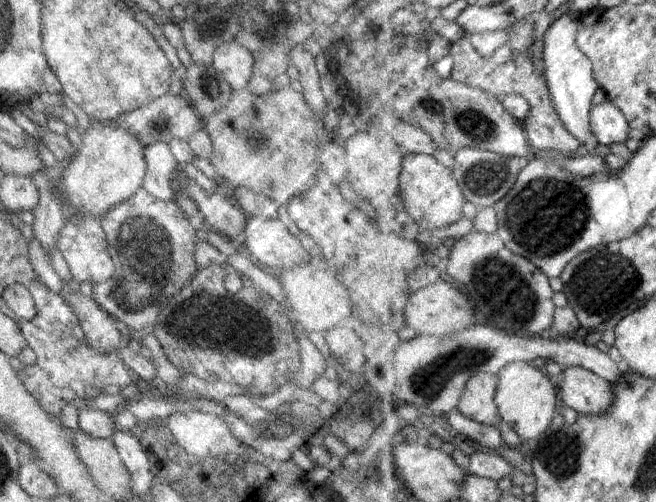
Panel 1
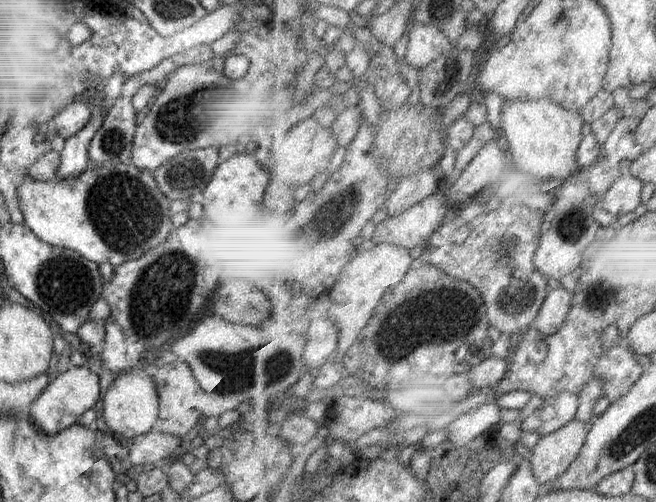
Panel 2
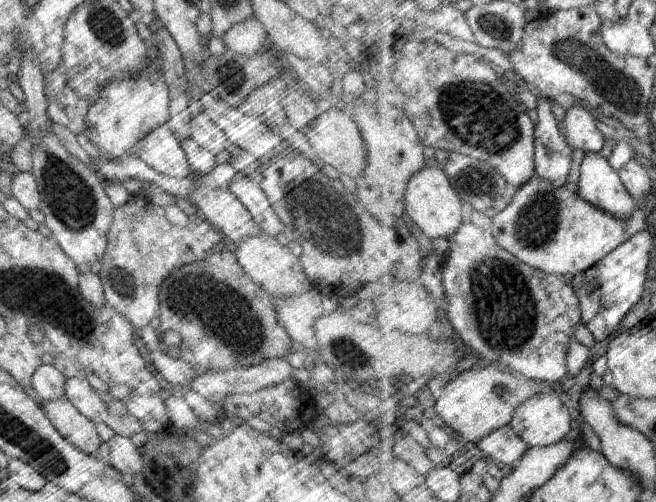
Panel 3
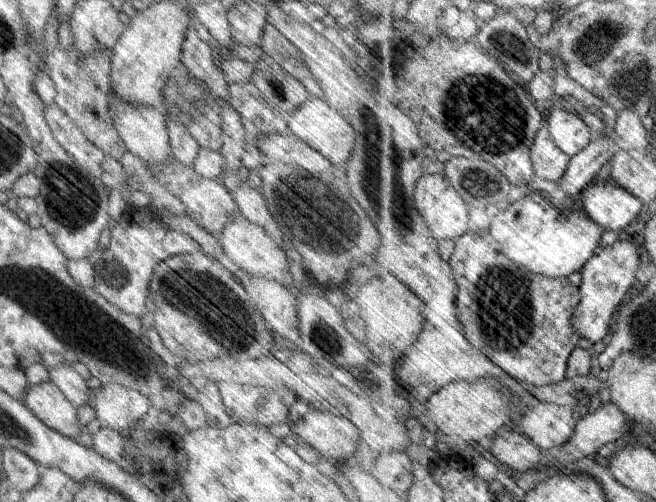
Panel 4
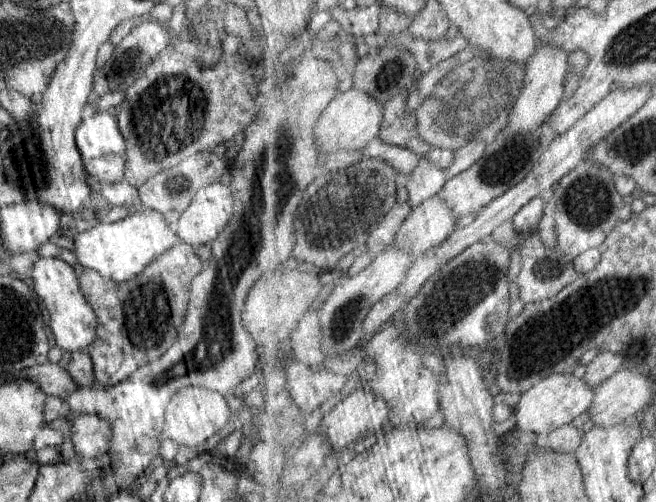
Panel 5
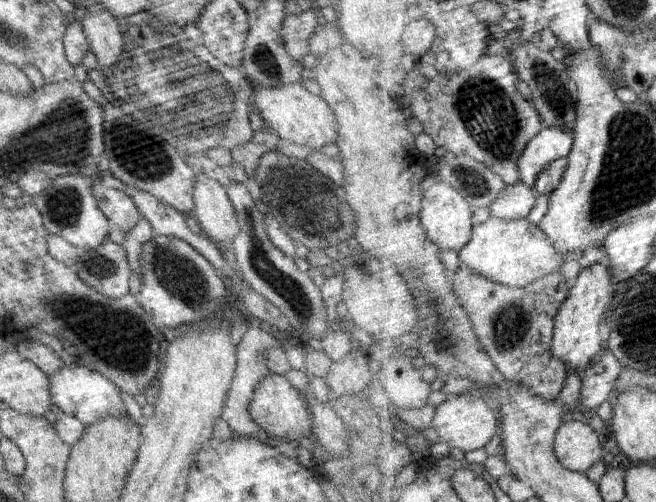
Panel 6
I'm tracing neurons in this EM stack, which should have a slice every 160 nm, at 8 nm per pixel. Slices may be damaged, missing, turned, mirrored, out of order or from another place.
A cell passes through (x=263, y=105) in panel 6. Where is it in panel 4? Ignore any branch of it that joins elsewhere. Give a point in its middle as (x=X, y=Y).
(x=315, y=123)

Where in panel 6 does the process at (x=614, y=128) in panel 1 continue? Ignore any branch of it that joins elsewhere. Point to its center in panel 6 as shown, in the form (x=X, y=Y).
(x=555, y=143)

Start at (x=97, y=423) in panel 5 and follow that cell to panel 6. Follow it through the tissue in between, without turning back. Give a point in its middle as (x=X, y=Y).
(x=580, y=446)

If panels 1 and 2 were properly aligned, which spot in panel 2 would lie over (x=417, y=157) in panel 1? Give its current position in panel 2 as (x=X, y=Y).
(x=247, y=151)

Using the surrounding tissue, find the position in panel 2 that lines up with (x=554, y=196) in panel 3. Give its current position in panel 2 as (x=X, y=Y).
(x=110, y=190)

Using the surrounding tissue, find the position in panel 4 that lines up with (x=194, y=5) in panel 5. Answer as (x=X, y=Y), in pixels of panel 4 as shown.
(x=461, y=5)

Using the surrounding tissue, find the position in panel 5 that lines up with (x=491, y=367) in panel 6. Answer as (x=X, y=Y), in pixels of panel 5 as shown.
(x=164, y=367)

